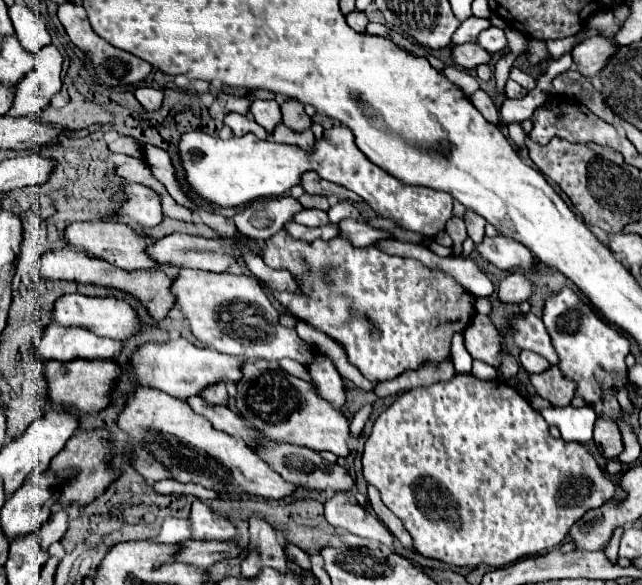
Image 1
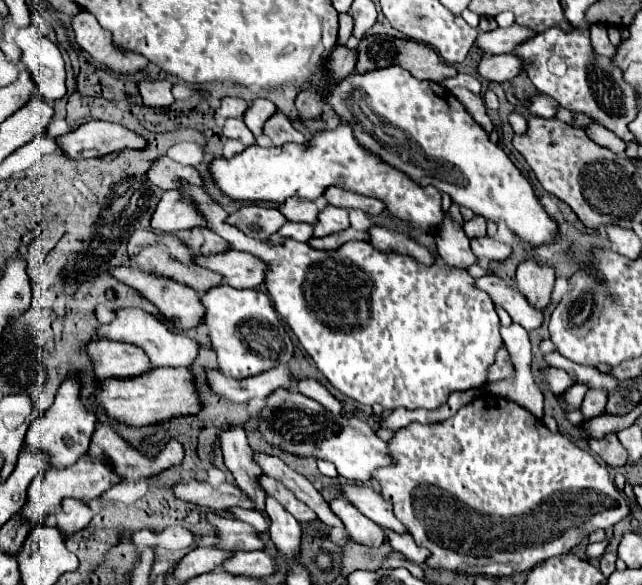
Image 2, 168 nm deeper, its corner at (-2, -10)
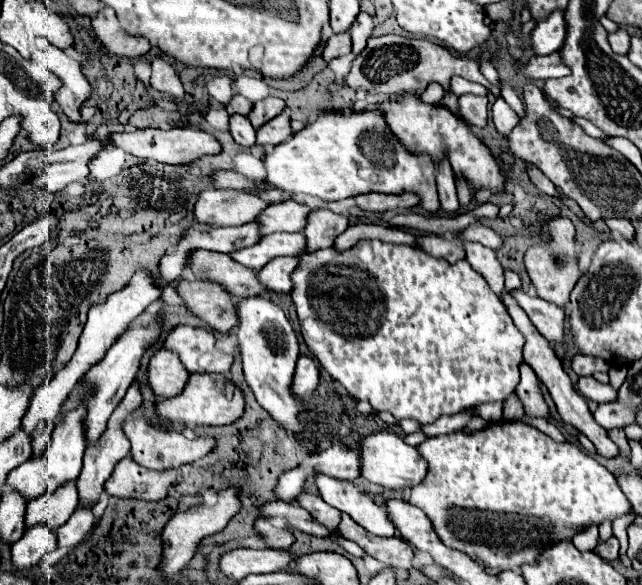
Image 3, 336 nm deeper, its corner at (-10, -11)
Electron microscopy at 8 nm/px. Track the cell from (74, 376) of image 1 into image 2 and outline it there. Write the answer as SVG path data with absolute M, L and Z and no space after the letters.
M152 369L146 375L134 379L106 379L100 381L100 389L94 397L110 417L132 425L132 427L146 427L156 425L174 417L196 415L202 409L202 401L194 387L194 373L190 369Z

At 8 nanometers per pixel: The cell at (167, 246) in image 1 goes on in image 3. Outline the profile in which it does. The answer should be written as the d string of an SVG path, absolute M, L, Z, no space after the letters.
M280 256L276 260L270 260L264 268L260 268L256 272L258 280L272 292L290 292L292 290L292 280L290 280L290 272L296 268L298 258L288 258L288 256Z

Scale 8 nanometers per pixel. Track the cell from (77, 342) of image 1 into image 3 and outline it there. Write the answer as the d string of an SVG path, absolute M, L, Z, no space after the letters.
M160 348L150 358L146 380L152 392L158 398L164 398L164 396L174 396L176 392L180 392L180 388L184 388L184 380L188 380L188 372L184 366L180 366L180 360L174 352Z

